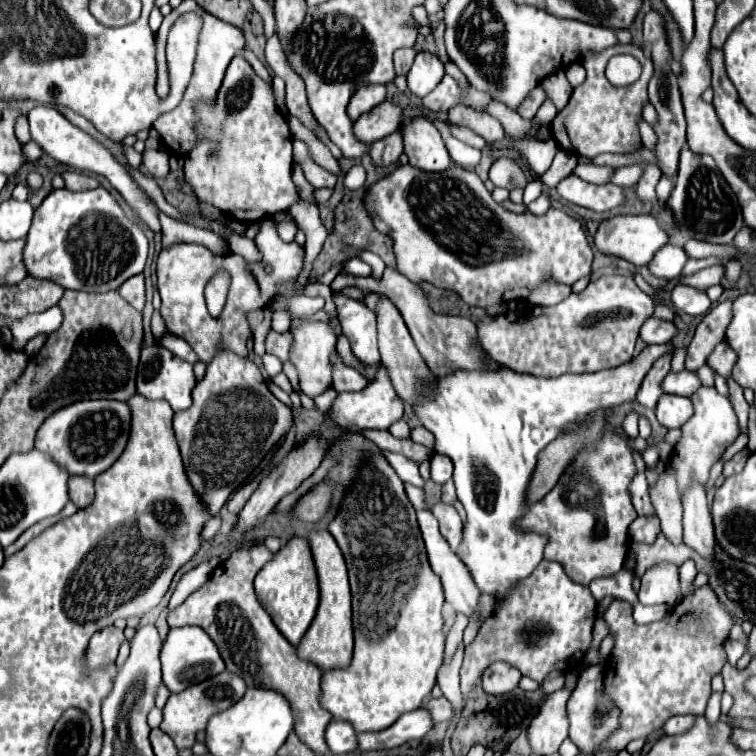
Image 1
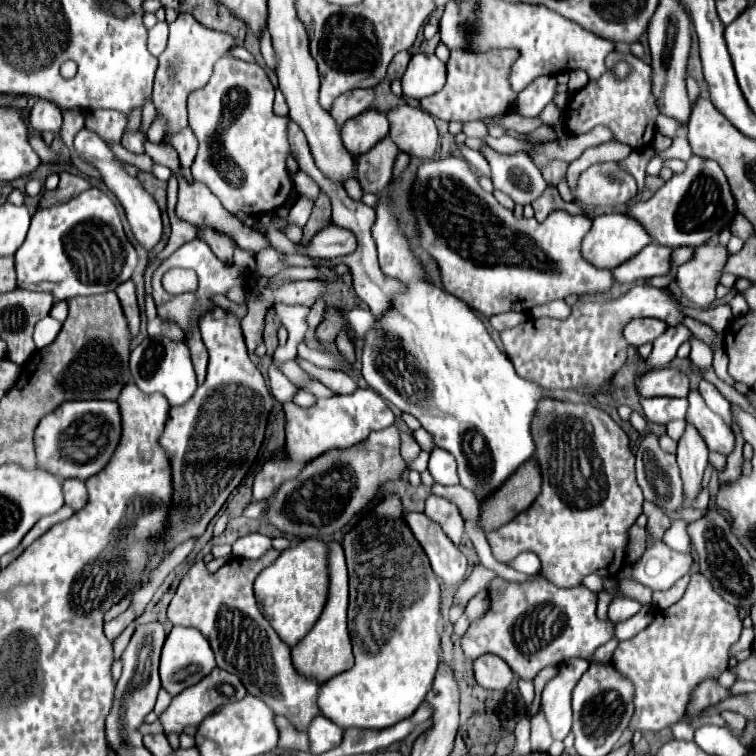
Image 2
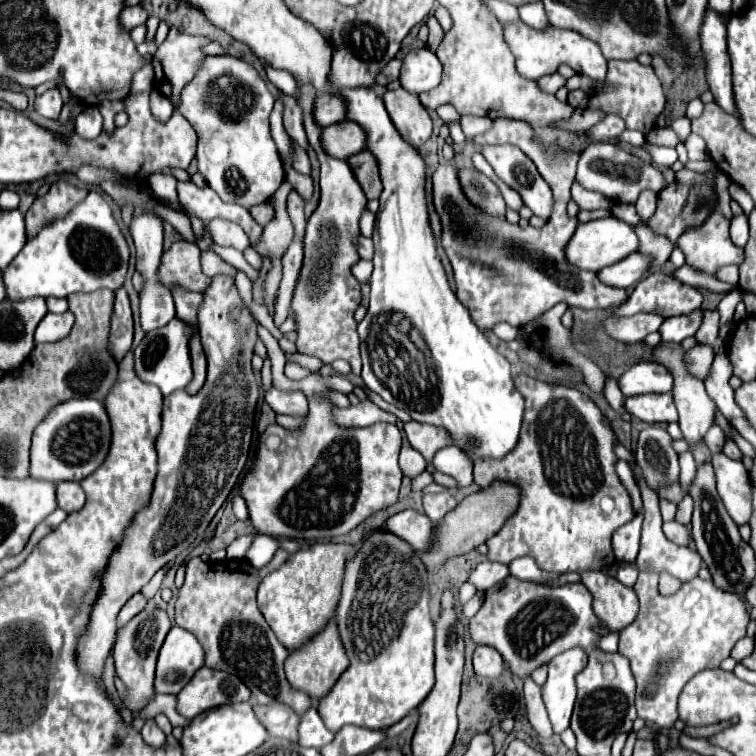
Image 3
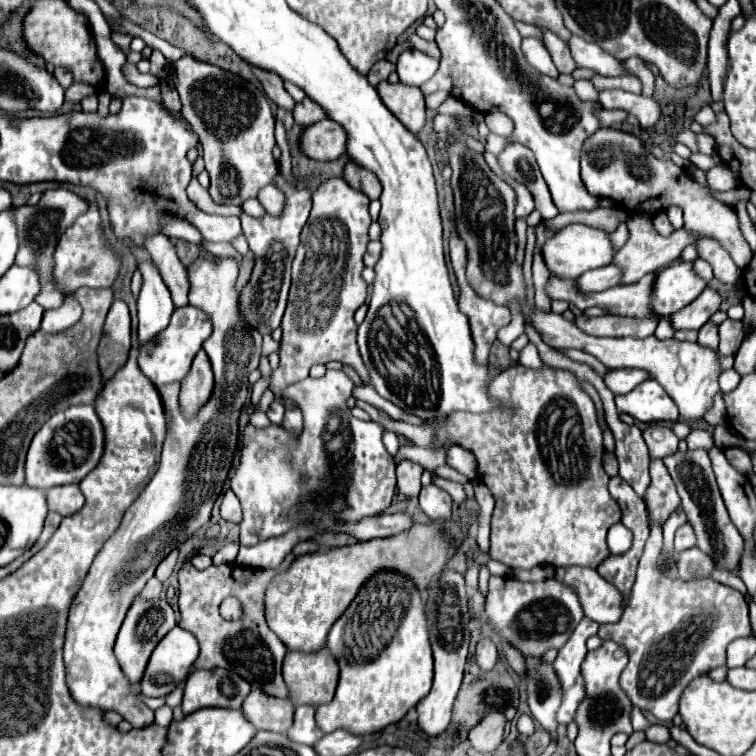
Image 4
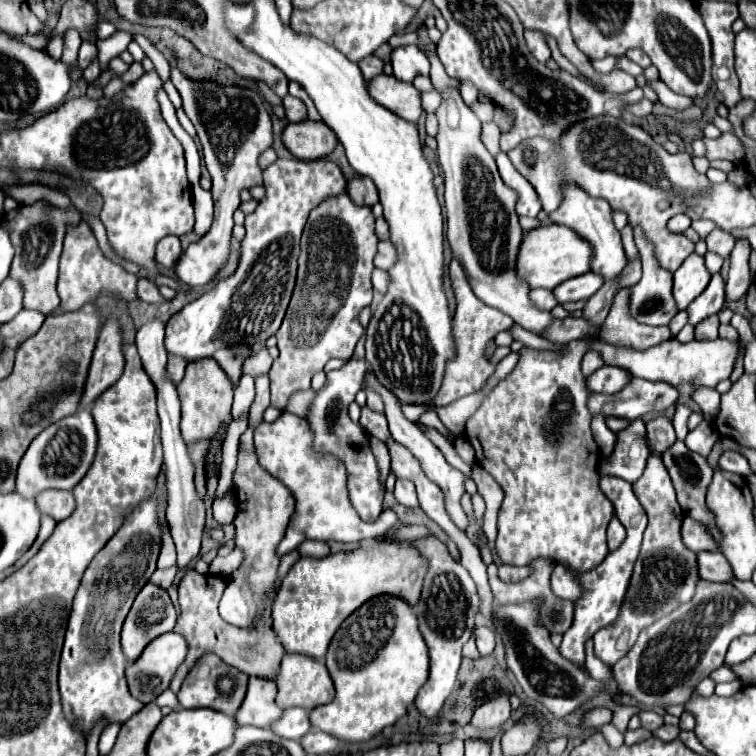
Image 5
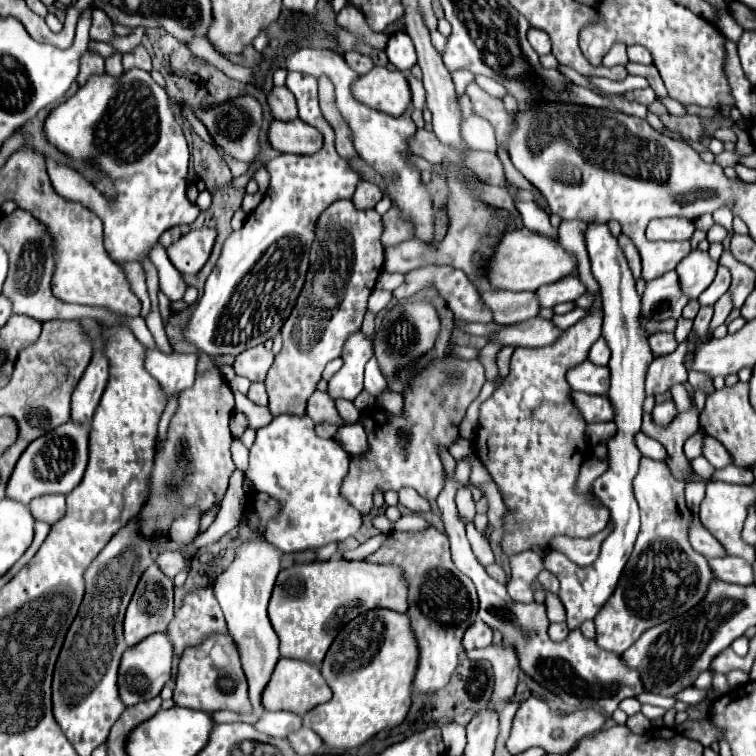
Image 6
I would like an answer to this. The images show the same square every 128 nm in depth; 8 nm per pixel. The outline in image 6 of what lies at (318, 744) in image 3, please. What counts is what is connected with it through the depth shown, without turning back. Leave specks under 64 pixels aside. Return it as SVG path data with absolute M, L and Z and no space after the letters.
M264 712L264 716L256 722L256 730L274 736L274 738L288 738L288 734L302 728L302 718L294 712Z

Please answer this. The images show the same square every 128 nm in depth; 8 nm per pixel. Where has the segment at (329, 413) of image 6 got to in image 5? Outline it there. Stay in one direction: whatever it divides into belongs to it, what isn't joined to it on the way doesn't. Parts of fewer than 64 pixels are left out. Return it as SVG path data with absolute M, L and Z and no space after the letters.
M304 390L304 392L294 392L286 404L286 412L292 412L296 416L306 416L308 404L312 402L312 392L314 390Z

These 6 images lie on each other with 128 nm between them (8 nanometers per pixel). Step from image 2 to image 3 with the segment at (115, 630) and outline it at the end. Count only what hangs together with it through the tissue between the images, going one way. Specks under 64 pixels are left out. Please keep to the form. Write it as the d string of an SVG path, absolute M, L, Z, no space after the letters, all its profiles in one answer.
M134 594L134 596L124 604L124 608L122 608L120 614L118 614L118 628L122 628L124 624L128 624L128 620L132 620L144 606L146 606L144 596L142 596L142 594Z

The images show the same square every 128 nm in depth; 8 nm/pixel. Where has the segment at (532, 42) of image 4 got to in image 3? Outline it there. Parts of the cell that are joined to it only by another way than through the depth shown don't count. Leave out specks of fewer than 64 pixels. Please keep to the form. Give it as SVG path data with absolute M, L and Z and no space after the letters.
M522 20L516 22L502 22L504 40L516 56L516 70L526 80L538 80L546 74L554 74L560 64L568 64L576 74L584 74L596 82L604 80L606 76L606 58L600 46L576 30L548 26L544 30L536 30Z

